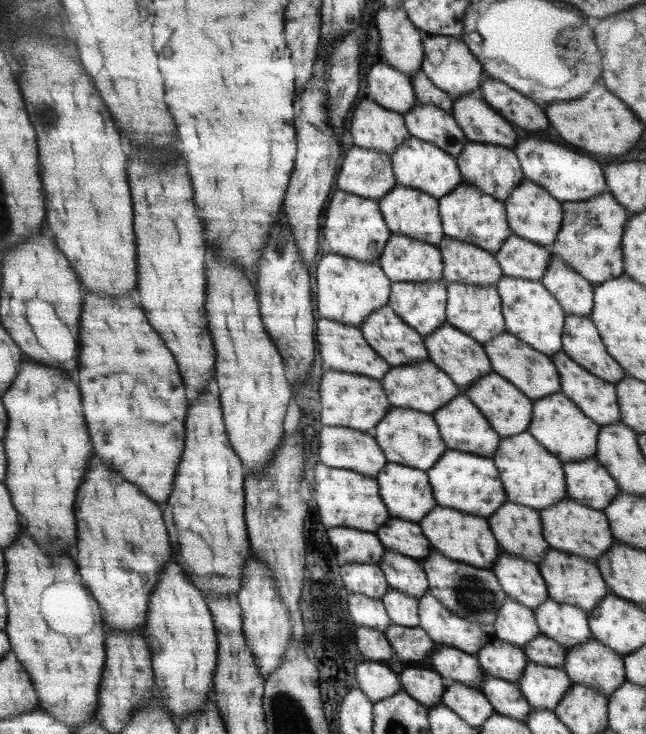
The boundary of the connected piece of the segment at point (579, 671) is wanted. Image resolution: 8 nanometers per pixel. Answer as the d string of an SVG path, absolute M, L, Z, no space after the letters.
M593 639L568 648L561 668L570 682L594 688L607 697L626 681L622 656Z

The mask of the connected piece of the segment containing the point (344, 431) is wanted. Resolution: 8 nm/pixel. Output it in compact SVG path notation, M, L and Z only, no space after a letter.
M322 427L318 443L319 463L374 478L386 458L372 433L342 427Z

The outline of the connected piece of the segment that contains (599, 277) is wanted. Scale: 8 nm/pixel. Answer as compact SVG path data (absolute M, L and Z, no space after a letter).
M608 193L577 202L562 202L562 223L548 249L592 285L615 279L624 273L621 236L629 214Z

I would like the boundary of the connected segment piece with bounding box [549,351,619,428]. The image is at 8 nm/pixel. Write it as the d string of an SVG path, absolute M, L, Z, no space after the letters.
M563 351L549 357L559 374L560 393L600 428L619 420L615 388L571 361Z

